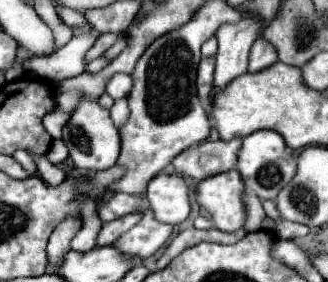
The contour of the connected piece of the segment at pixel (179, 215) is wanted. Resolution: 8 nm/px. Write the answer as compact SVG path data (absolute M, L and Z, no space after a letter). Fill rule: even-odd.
M155 175L147 187L149 207L161 223L183 223L189 217L191 205L187 185L181 175Z

